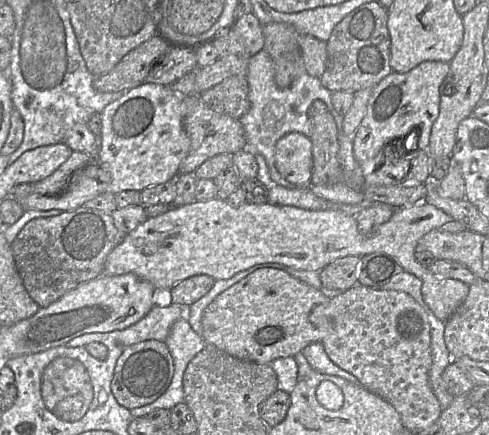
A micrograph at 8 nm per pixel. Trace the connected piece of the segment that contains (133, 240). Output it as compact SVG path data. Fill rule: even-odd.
M216 197L175 206L164 214L148 218L126 234L109 253L104 273L134 273L156 288L170 289L194 275L228 279L239 271L265 262L319 271L339 257L384 252L397 258L405 272L421 279L426 303L440 320L446 322L466 299L470 285L434 274L415 259L415 252L423 235L452 220L443 210L423 201L395 209L388 221L373 234L364 236L358 231L355 217L341 210L306 210L269 202L233 207Z

